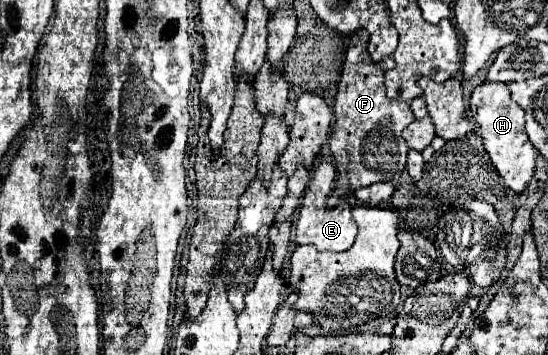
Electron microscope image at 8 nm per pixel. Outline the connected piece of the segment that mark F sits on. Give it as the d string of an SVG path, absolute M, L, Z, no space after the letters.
M358 31L346 51L346 61L338 81L338 93L334 99L334 127L330 135L330 151L336 159L338 179L336 193L356 191L360 187L390 181L394 183L406 167L406 143L402 131L412 123L412 109L406 101L388 99L384 89L384 73L395 67L392 56L374 63L366 51L366 31Z

